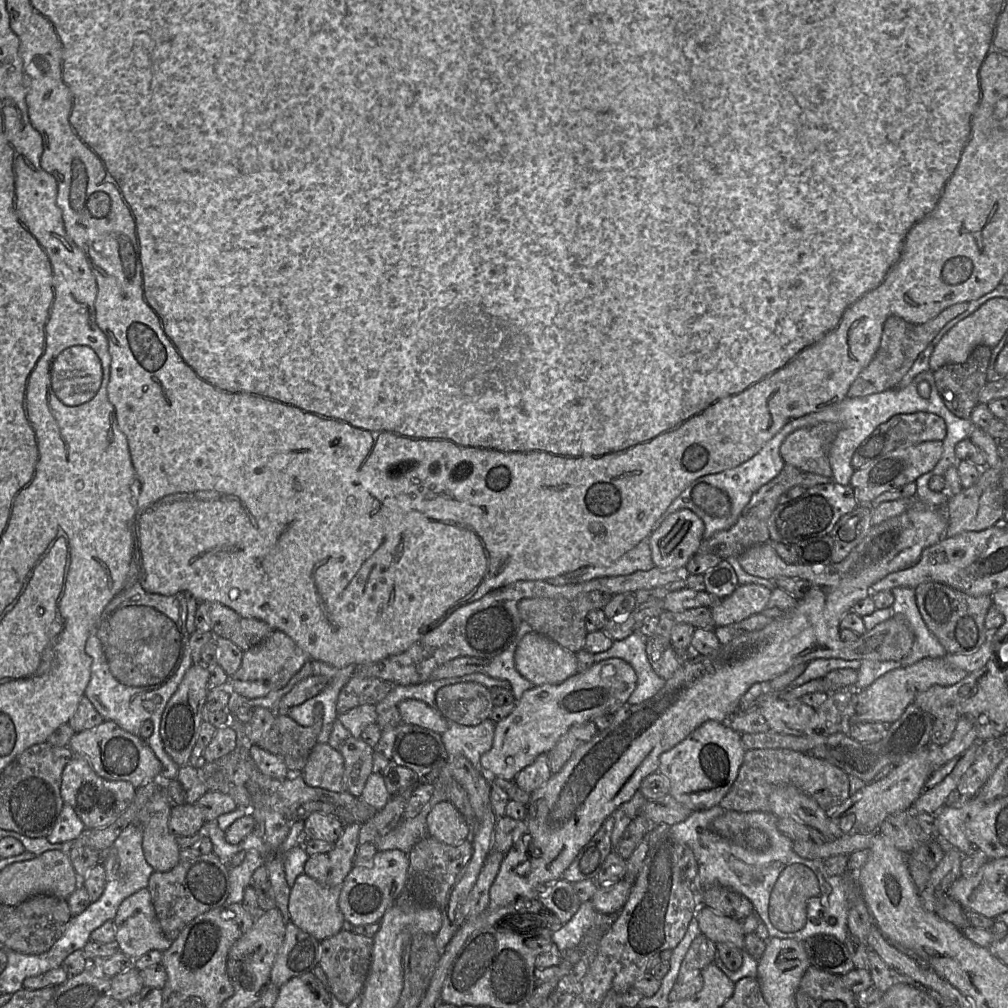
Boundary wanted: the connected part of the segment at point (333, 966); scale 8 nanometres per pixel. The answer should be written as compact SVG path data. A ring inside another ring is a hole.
M343 929L320 941L319 965L327 976L332 993L346 1006L362 993L371 965L373 946L373 937Z

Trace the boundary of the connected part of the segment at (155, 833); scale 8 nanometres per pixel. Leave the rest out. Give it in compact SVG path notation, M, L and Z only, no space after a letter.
M171 807L155 812L143 828L143 852L154 871L167 872L180 861L180 847L170 832Z

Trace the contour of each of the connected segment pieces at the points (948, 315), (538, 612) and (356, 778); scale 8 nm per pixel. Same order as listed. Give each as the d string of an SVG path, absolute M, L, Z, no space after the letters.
M968 302L954 304L922 324L909 323L899 316L888 317L883 324L880 346L875 356L853 381L846 397L864 397L896 387L918 355L932 342L943 326L963 313L967 307Z
M591 591L581 594L572 600L531 598L522 599L518 603L519 614L522 621L529 624L532 632L541 634L556 642L563 648L577 653L584 649L586 636L586 616L592 610L603 609L611 600L612 595L600 591Z
M350 736L338 748L344 759L344 774L347 792L356 798L372 774L374 749L361 738Z

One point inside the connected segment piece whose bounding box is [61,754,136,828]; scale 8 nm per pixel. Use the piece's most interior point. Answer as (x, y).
(98, 802)

